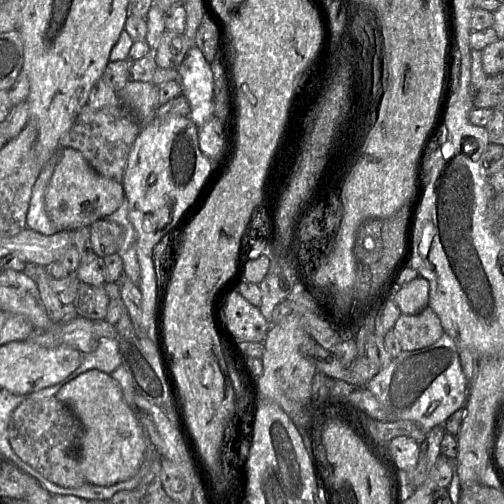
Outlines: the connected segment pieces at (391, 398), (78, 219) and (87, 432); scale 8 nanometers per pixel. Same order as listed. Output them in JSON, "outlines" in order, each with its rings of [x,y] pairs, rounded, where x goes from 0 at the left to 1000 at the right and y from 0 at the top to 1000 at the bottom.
{"outlines":[[[[881,661],[855,687],[798,696],[726,766],[762,810],[770,825],[766,835],[819,835],[853,857],[863,845],[877,845],[891,825],[923,806],[931,760],[917,734],[907,685]]],[[[119,294],[89,381],[89,417],[119,456],[153,456],[228,421],[244,403],[240,363],[192,343],[167,310],[145,294]]],[[[175,734],[131,760],[111,782],[113,792],[139,810],[165,845],[153,891],[159,927],[175,958],[220,964],[262,948],[276,933],[292,895],[288,851],[264,812],[250,800],[242,774],[220,742]]]]}

